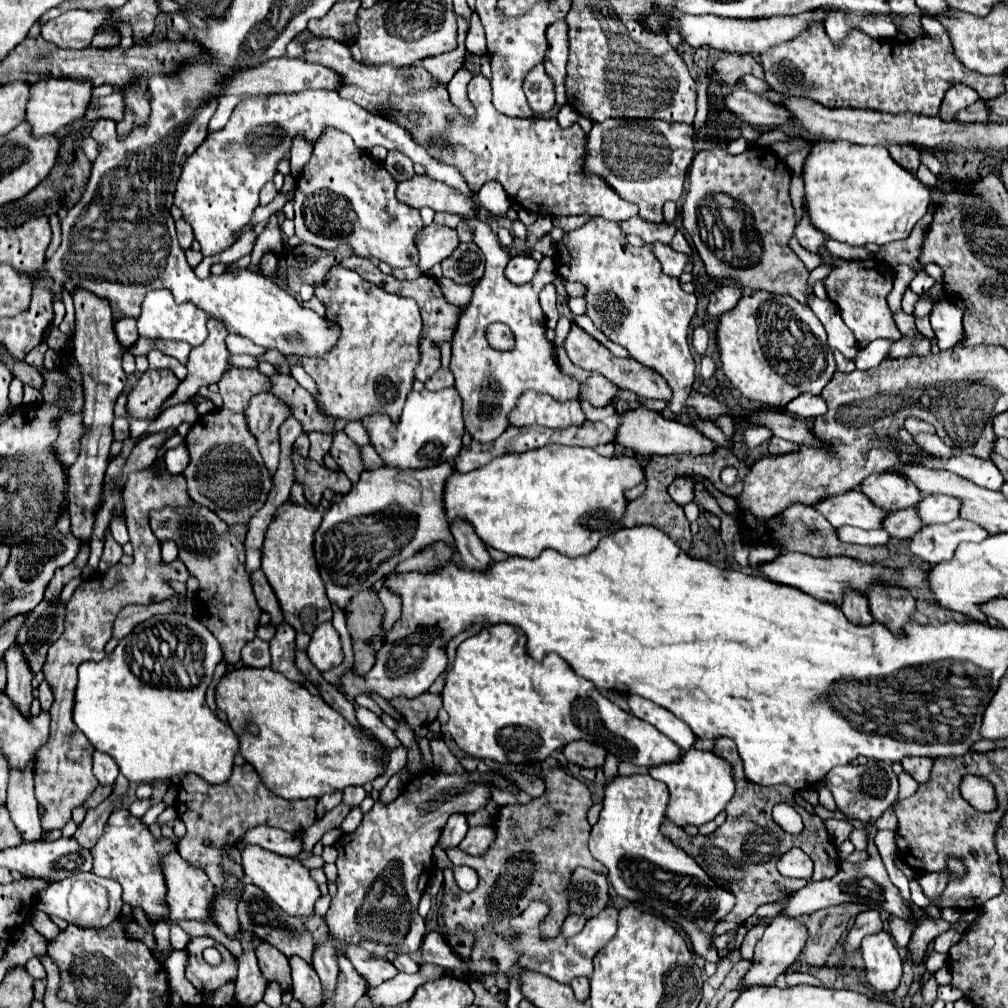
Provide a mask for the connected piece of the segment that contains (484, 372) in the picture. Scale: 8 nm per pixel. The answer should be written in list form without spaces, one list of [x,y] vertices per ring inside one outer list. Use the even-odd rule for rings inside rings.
[[[478,216],[464,218],[472,230],[474,244],[486,256],[486,272],[478,286],[474,288],[472,302],[462,312],[458,328],[452,340],[452,360],[450,372],[456,378],[456,390],[464,404],[466,432],[480,444],[496,440],[510,424],[508,414],[516,408],[516,400],[526,392],[534,390],[540,394],[550,394],[556,400],[576,400],[580,394],[578,380],[566,376],[556,360],[556,346],[546,340],[546,318],[540,308],[540,290],[554,280],[556,264],[552,258],[542,258],[538,274],[528,284],[512,284],[504,276],[510,254],[500,246],[498,236],[488,222]],[[490,322],[506,322],[516,338],[516,346],[510,352],[492,350],[484,338],[484,330]]]

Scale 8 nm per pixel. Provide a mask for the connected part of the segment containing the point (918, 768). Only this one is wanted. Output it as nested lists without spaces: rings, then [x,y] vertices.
[[[906,756],[902,760],[902,766],[906,772],[910,772],[918,782],[926,782],[932,770],[932,758],[920,758],[920,756]]]

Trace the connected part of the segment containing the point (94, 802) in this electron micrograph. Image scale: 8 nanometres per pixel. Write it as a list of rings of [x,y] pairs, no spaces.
[[[98,786],[98,788],[92,792],[92,796],[90,796],[90,798],[84,802],[84,808],[86,808],[86,810],[96,808],[96,806],[98,806],[102,800],[106,800],[106,798],[110,796],[110,792],[112,792],[112,790],[110,790],[108,786]]]

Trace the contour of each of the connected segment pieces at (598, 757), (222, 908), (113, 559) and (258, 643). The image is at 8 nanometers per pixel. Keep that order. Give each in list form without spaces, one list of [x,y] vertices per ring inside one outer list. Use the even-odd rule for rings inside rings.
[[[584,740],[570,742],[568,746],[562,748],[562,754],[568,762],[578,764],[580,768],[598,768],[604,764],[604,758],[606,758],[604,748],[598,748],[594,744],[584,742]]]
[[[218,888],[218,896],[214,900],[214,922],[218,924],[218,928],[228,936],[228,938],[234,938],[236,932],[240,932],[240,924],[238,924],[238,918],[236,918],[236,902],[242,894],[242,888],[240,892],[234,896],[234,898],[228,898],[220,888]]]
[[[106,530],[106,544],[104,544],[104,554],[100,558],[100,572],[106,572],[112,564],[116,564],[122,558],[122,546],[112,538],[112,532]]]
[[[254,638],[252,642],[248,642],[242,648],[242,662],[246,666],[254,666],[254,668],[264,668],[270,666],[270,652],[268,652],[268,644],[260,638]]]

